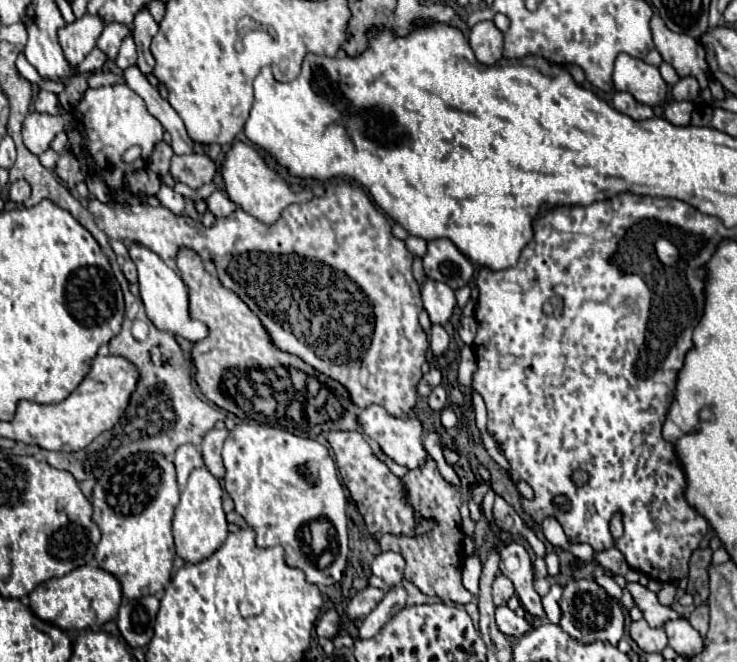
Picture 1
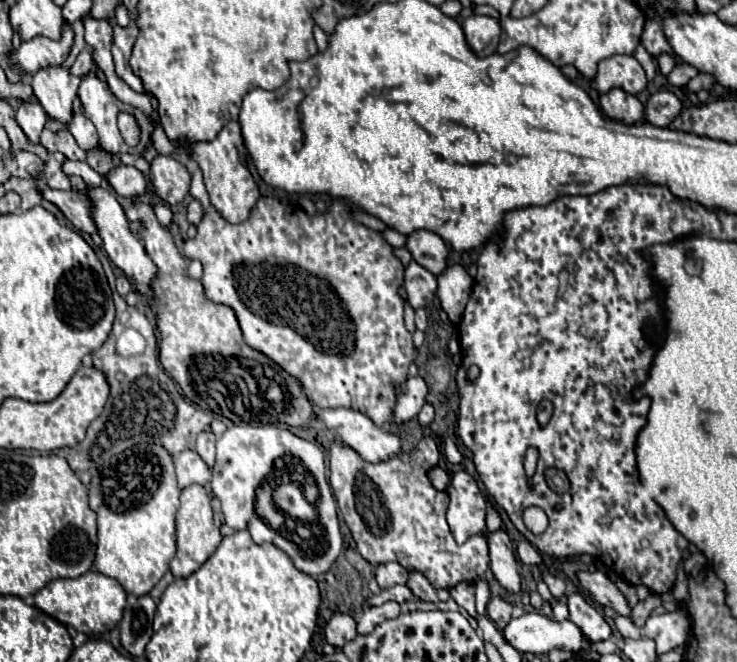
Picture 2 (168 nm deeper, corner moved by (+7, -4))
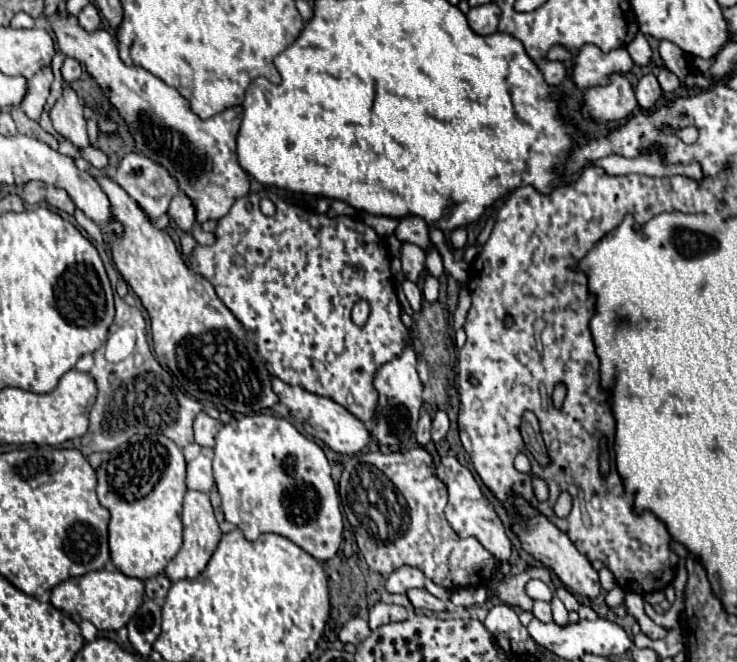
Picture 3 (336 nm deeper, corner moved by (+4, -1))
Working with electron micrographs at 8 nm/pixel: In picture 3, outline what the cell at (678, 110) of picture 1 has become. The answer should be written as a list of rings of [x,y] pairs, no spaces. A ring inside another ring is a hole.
[[[647,74],[639,80],[635,94],[637,94],[637,102],[639,102],[643,112],[655,110],[663,98],[663,90],[661,90],[661,86],[653,74]]]

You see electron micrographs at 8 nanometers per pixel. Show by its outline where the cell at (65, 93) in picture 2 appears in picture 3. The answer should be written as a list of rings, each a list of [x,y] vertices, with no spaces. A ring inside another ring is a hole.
[[[69,84],[63,86],[61,98],[51,106],[49,118],[51,118],[57,134],[65,136],[73,146],[83,148],[89,144],[87,130],[85,130],[83,106],[77,98],[77,92]]]

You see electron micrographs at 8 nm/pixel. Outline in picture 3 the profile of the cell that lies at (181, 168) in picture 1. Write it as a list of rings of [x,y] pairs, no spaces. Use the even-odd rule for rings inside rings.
[[[135,152],[121,160],[115,180],[153,222],[167,212],[175,194],[179,194],[179,184],[167,168]]]

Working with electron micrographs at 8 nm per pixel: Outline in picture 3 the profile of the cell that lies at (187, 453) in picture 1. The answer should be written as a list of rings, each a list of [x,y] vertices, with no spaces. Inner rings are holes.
[[[201,448],[201,454],[187,462],[187,488],[191,490],[203,490],[209,492],[215,484],[213,480],[213,450],[211,448]]]

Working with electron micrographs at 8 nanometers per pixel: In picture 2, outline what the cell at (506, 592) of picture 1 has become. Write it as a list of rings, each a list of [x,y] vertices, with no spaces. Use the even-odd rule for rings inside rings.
[[[494,597],[494,599],[490,599],[486,613],[488,613],[490,621],[496,623],[498,629],[504,629],[506,623],[512,619],[512,605],[500,597]]]

